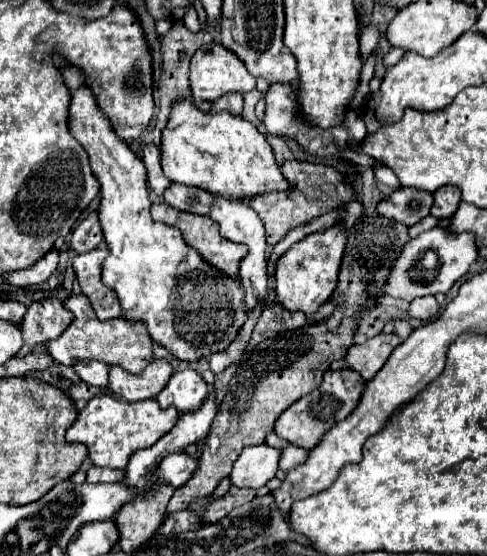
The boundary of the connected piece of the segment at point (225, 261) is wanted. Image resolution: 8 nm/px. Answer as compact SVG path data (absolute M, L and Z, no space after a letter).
M165 202L153 204L153 206L151 206L151 216L153 216L155 222L163 222L163 224L169 224L169 226L179 228L181 234L183 234L183 240L185 240L191 248L195 248L197 252L201 252L201 258L205 258L209 264L213 264L215 268L223 270L225 274L237 276L237 272L239 272L239 260L241 260L241 256L247 254L247 248L245 248L245 244L235 244L235 242L225 240L225 238L219 234L217 224L215 224L209 216L187 214L187 212L175 210L173 206L169 206L169 204L165 204Z

